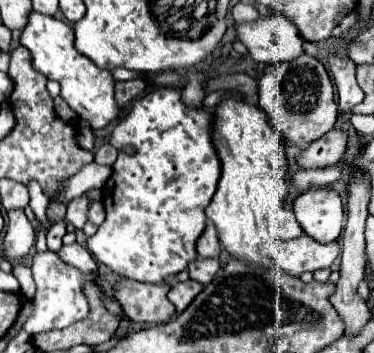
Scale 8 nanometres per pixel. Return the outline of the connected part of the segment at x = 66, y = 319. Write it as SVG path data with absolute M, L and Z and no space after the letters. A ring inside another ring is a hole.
M36 252L34 262L32 262L32 274L36 280L36 296L34 296L34 312L28 316L24 322L22 330L26 330L30 336L56 330L56 328L66 328L82 318L88 316L88 300L82 294L82 282L92 280L92 282L102 282L100 276L88 276L68 264L64 264L58 254L54 252Z

